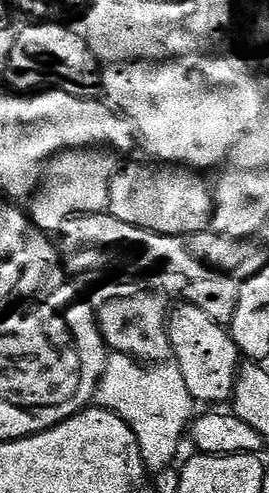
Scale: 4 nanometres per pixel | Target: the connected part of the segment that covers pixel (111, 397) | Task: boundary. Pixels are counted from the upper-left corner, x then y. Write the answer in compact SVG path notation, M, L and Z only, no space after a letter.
M111 352L106 359L106 370L98 384L96 405L116 414L136 435L147 470L157 475L171 468L178 457L178 444L195 420L196 402L180 375L180 367L173 363L146 363L133 361L128 355Z

